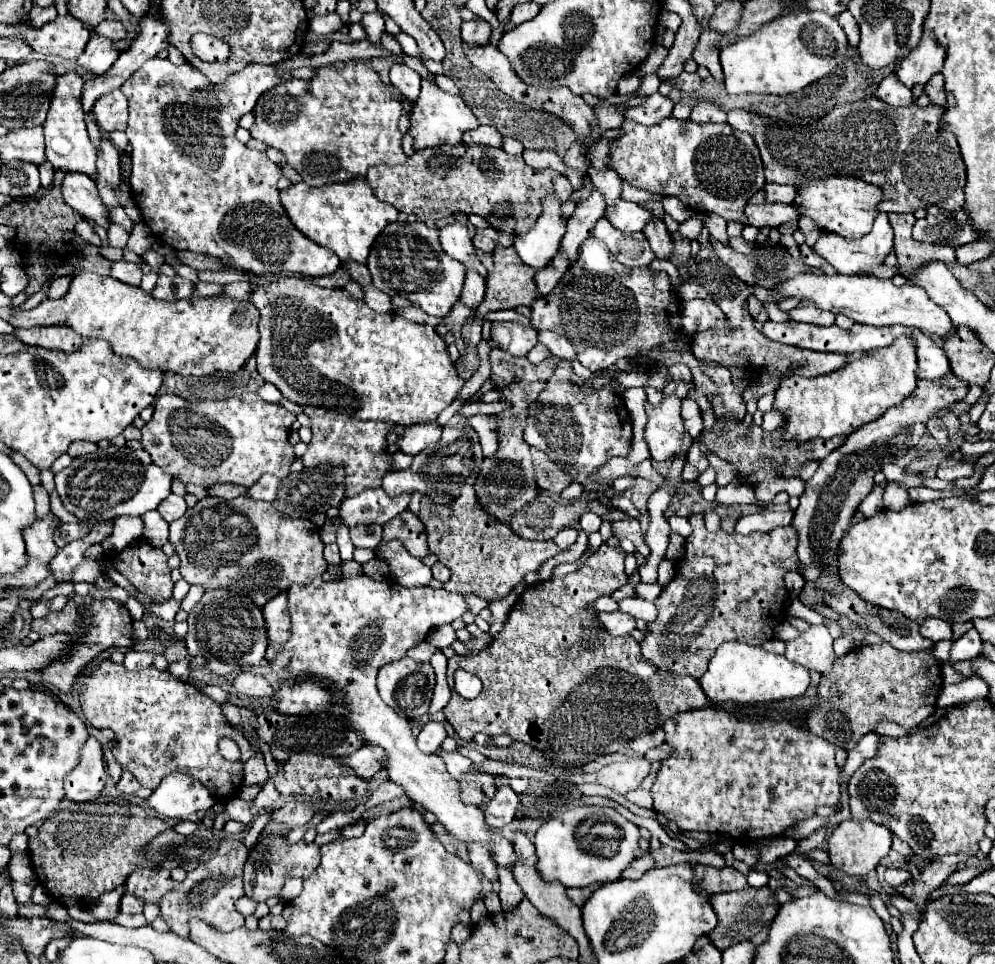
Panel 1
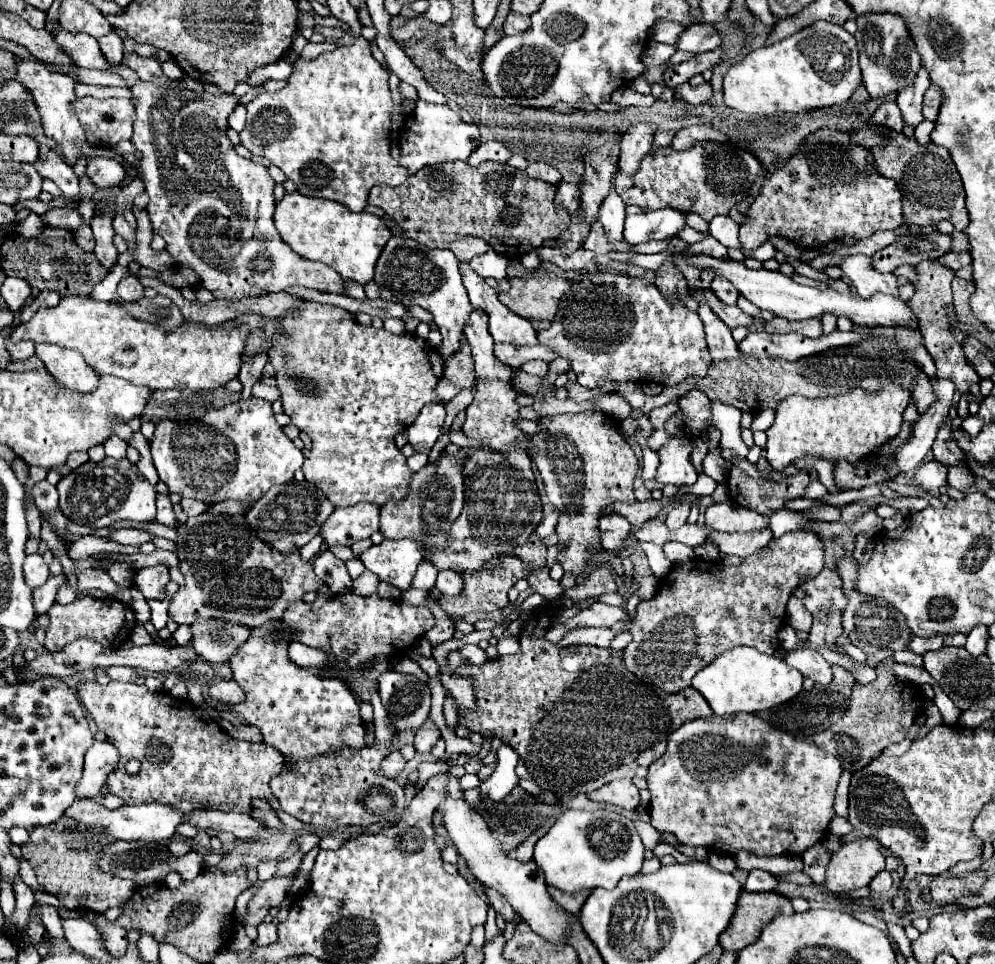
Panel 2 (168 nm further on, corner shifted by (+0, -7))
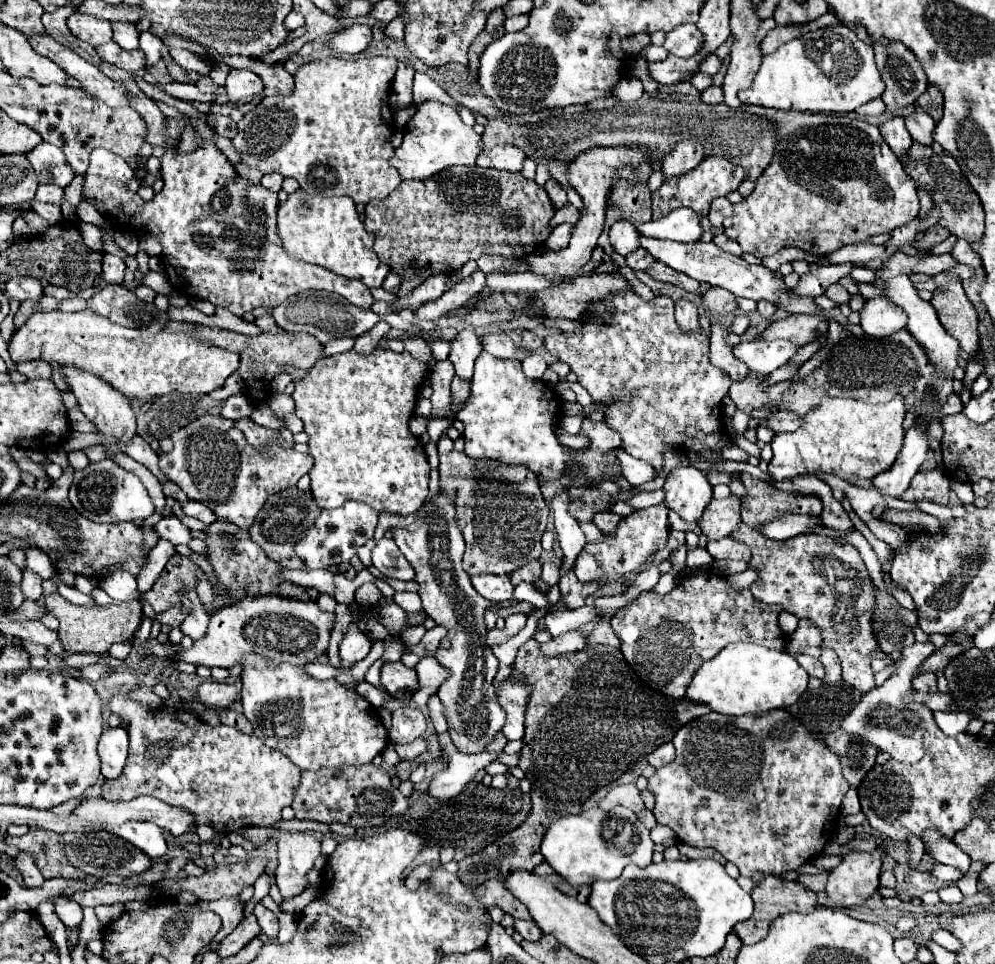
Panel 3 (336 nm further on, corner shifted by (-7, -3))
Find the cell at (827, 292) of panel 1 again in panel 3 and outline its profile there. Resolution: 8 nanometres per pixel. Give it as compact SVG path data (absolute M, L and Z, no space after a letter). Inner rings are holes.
M641 237L639 245L645 247L657 261L669 265L671 269L685 273L693 279L697 279L699 283L705 281L713 287L723 287L727 291L731 291L735 297L747 297L753 301L769 301L775 307L779 307L779 297L781 293L795 297L793 289L785 285L783 277L777 277L775 271L767 269L765 265L749 265L747 261L743 261L741 257L735 257L731 253L721 251L715 243L703 243L703 241L695 241L695 243L677 243L677 241L661 241L661 239L649 239L649 237Z

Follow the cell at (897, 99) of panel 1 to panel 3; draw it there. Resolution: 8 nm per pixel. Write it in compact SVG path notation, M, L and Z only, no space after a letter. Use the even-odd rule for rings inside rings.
M899 115L889 117L885 123L879 125L879 131L881 131L883 139L887 141L887 145L893 149L893 153L897 157L903 155L905 151L909 151L913 139L911 139L911 135L905 129L905 119L903 117L899 117Z

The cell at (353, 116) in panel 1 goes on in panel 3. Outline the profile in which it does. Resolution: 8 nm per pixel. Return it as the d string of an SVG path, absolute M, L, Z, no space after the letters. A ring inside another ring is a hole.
M381 55L357 59L325 57L307 63L295 71L295 89L289 95L265 97L239 121L239 135L233 139L233 145L243 153L243 163L259 167L263 173L279 171L283 177L295 177L309 195L345 195L355 203L383 199L403 181L401 173L389 165L389 159L395 153L391 145L393 109L389 107L395 69L397 59Z

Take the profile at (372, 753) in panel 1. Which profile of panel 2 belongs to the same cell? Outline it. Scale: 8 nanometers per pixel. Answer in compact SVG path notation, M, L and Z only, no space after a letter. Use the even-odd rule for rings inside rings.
M392 751L392 753L382 761L382 773L384 773L386 777L390 777L390 779L396 779L396 777L402 773L404 767L406 767L406 759L402 757L400 751Z

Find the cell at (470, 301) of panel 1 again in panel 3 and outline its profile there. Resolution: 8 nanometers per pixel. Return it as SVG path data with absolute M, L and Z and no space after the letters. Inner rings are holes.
M481 351L471 379L471 397L465 401L465 409L457 413L457 419L465 425L463 439L469 457L489 457L507 465L525 463L539 477L559 479L567 465L567 449L555 439L559 417L561 397L547 383L525 377L521 363L503 361Z

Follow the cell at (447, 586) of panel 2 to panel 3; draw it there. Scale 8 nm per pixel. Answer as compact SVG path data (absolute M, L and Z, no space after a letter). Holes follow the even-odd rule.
M473 575L471 583L475 585L477 593L489 599L491 603L499 603L505 599L513 599L513 585L505 575Z

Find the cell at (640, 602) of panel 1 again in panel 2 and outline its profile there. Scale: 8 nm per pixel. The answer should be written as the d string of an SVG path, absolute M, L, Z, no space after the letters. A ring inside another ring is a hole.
M594 603L588 609L578 611L574 617L570 617L564 627L566 629L578 629L578 627L614 627L620 621L626 621L628 613L620 607L610 607L604 603Z

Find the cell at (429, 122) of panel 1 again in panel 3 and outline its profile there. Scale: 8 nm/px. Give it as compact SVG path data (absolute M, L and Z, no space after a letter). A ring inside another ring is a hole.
M425 101L405 127L403 143L395 151L391 165L399 169L403 179L427 179L441 169L453 165L475 165L477 155L483 151L483 139L471 125L465 125L451 105L439 101Z

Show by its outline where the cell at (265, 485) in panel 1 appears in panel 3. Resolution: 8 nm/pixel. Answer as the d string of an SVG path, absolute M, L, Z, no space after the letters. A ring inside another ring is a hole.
M189 501L189 503L183 507L183 511L185 511L187 515L191 515L191 517L197 517L199 521L203 521L203 523L207 523L207 525L217 519L217 515L215 515L205 503L201 503L201 501Z

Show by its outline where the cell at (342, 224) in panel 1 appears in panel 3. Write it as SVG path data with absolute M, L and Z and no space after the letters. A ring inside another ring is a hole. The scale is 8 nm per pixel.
M297 189L289 199L279 207L277 229L287 253L307 263L329 269L337 275L359 279L367 287L381 287L383 279L391 267L377 257L373 251L375 235L365 229L355 203L349 197L321 197L307 195Z

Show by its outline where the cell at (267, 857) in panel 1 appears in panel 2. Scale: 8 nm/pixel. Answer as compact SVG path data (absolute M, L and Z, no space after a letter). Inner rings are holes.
M294 875L272 877L266 883L262 883L260 891L248 903L248 909L242 917L242 925L244 927L246 925L260 925L272 907L282 905L282 901L286 899L286 891L292 885L292 879L294 879Z

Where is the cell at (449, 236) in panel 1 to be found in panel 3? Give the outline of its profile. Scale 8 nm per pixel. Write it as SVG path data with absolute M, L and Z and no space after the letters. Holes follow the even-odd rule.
M525 329L525 331L523 331L521 347L525 347L527 351L535 351L535 349L539 349L541 345L543 345L543 341L541 341L533 331L529 331L529 329Z

